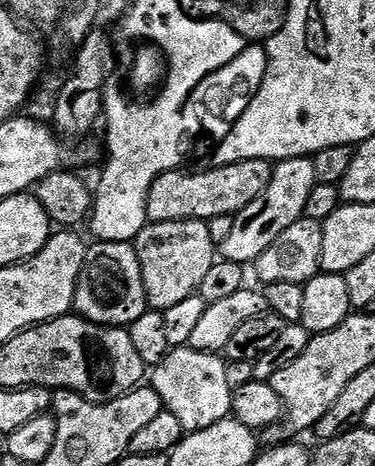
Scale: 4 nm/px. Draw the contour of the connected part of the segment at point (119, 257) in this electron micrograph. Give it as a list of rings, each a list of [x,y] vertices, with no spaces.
[[[96,240],[94,244],[88,248],[77,279],[74,312],[98,325],[129,327],[149,309],[137,251],[134,244],[125,241]]]

